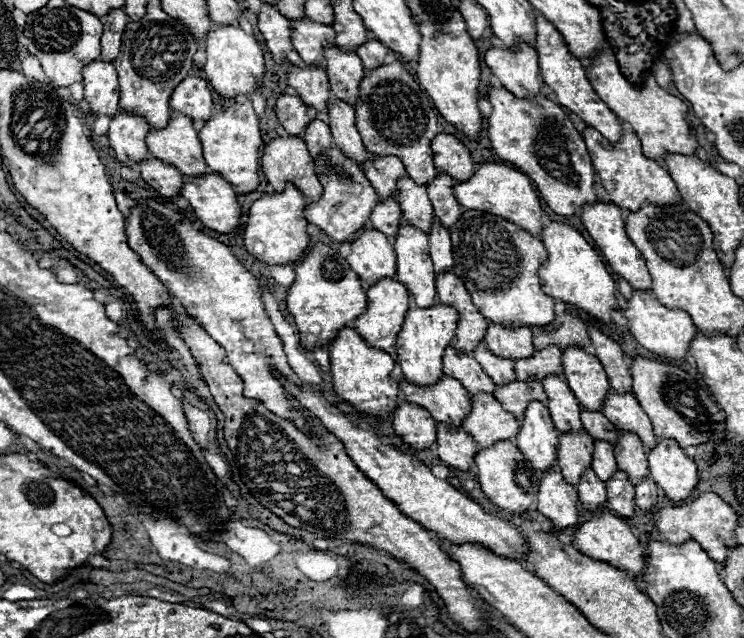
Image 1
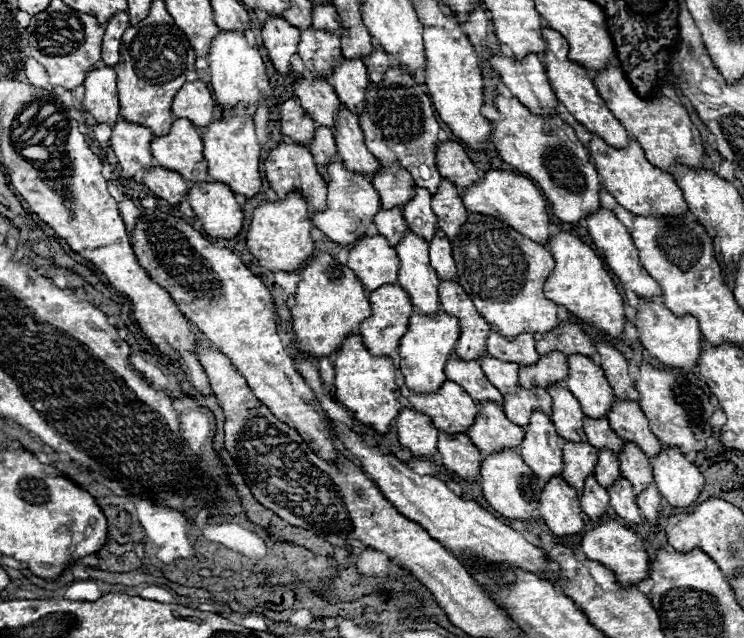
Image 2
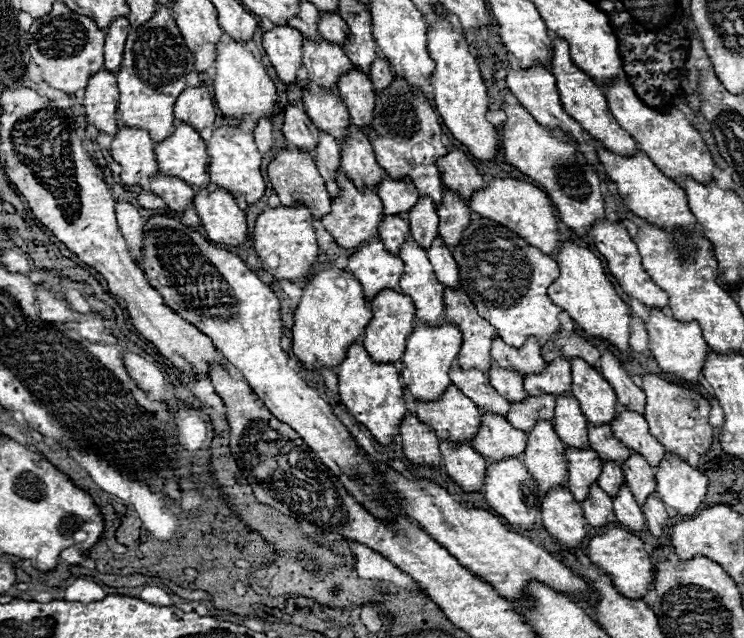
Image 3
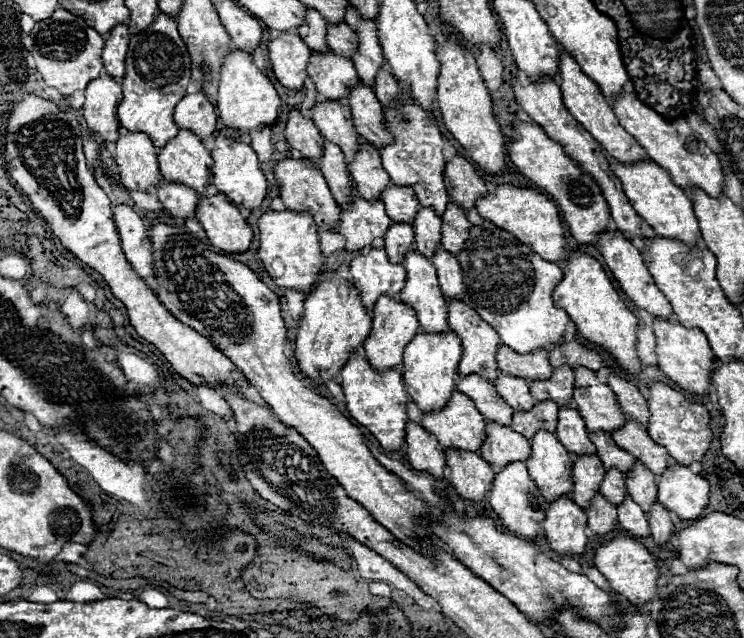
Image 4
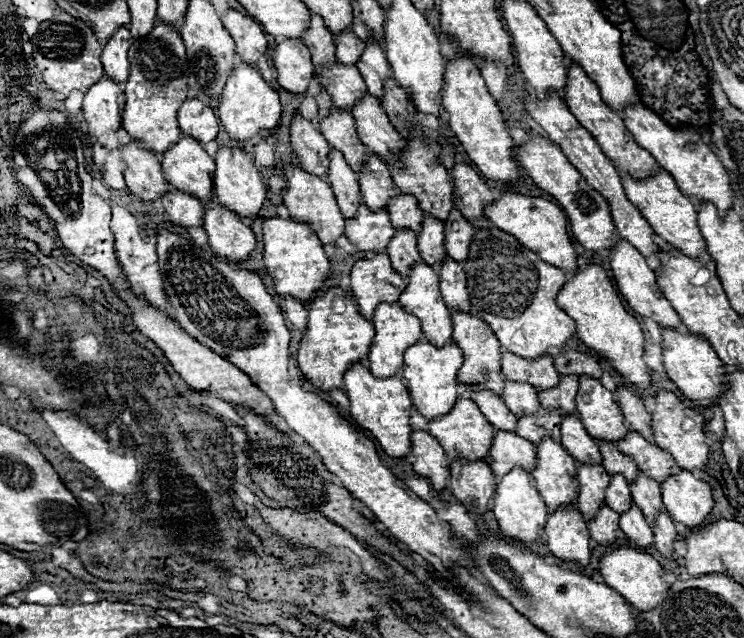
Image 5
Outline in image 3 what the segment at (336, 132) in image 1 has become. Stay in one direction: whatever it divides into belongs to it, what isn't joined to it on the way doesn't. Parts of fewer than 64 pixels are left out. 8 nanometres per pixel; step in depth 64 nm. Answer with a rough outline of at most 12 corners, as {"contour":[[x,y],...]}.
{"contour":[[350,124],[342,172],[358,188],[376,190],[386,172],[370,140]]}

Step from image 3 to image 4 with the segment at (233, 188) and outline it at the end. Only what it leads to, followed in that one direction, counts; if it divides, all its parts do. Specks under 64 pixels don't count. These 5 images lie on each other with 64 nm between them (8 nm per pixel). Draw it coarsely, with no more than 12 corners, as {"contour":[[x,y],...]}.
{"contour":[[242,140],[214,142],[214,186],[234,206],[266,198],[256,152]]}

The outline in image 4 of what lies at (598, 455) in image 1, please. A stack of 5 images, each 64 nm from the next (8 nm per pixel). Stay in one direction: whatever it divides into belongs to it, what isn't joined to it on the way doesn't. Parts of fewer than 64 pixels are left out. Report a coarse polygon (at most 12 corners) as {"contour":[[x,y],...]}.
{"contour":[[608,470],[600,492],[614,506],[628,494],[626,476]]}

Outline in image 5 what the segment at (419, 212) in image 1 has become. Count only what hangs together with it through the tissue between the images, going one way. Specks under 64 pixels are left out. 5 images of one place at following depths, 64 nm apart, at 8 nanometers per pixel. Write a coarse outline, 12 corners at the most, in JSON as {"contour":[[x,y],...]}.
{"contour":[[424,218],[418,252],[436,272],[448,256],[444,224]]}

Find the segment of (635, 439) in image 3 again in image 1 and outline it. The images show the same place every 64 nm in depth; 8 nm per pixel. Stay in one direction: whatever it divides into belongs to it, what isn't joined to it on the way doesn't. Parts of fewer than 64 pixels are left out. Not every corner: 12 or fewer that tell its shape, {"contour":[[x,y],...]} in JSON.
{"contour":[[610,392],[602,414],[634,432],[648,452],[658,444],[650,418],[632,394]]}

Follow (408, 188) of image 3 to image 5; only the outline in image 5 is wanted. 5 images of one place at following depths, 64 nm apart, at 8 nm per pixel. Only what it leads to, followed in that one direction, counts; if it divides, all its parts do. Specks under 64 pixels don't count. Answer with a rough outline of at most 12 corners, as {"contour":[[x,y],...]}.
{"contour":[[398,194],[388,204],[394,228],[418,234],[424,212],[410,194]]}

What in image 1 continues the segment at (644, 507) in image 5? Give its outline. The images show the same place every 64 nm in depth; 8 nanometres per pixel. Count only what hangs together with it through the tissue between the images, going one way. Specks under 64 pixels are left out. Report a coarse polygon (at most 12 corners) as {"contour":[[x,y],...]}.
{"contour":[[620,432],[614,446],[618,468],[632,484],[650,474],[638,436]]}

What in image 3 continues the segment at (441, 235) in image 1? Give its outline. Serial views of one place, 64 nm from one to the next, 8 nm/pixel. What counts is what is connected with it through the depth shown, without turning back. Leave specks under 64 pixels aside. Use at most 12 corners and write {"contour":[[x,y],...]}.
{"contour":[[436,238],[428,258],[446,288],[460,288],[458,266]]}

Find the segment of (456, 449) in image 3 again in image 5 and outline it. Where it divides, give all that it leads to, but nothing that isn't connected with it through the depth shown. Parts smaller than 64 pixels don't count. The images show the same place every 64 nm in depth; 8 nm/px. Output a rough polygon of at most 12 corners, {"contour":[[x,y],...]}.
{"contour":[[486,462],[450,464],[450,486],[472,514],[486,514],[496,478]]}

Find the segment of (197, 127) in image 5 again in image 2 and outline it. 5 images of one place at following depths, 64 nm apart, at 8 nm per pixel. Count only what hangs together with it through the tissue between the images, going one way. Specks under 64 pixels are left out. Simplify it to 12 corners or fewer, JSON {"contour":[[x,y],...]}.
{"contour":[[200,80],[186,82],[172,102],[174,116],[194,126],[212,122],[214,100]]}

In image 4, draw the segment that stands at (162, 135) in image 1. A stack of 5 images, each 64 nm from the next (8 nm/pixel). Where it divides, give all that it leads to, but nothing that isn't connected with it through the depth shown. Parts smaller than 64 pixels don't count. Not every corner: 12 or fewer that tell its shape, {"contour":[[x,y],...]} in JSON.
{"contour":[[190,130],[158,152],[166,182],[204,196],[212,156]]}

